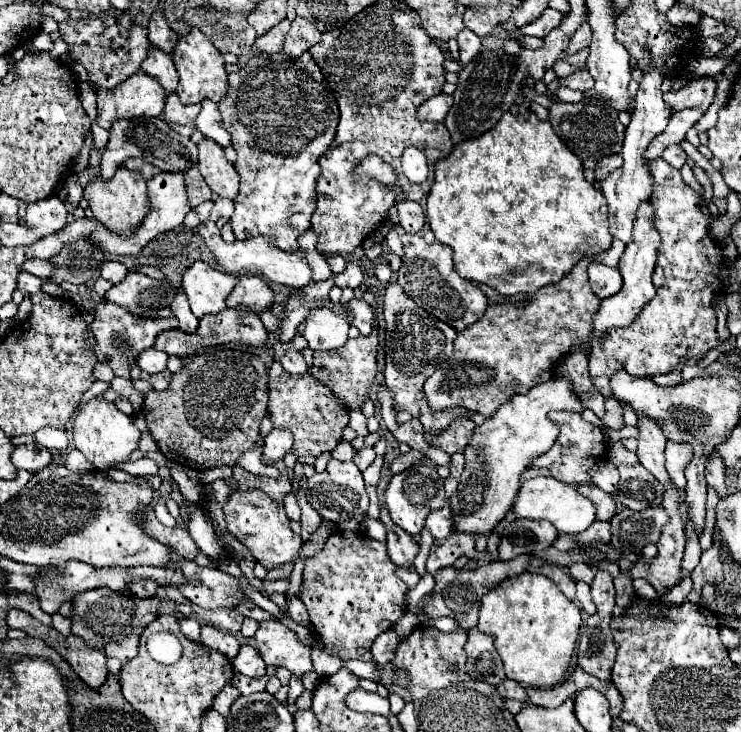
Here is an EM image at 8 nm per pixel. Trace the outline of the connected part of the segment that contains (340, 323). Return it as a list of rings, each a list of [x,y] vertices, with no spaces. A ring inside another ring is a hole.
[[[311,309],[305,319],[305,339],[311,349],[339,349],[345,345],[350,323],[343,315],[331,315],[331,309]],[[319,337],[319,339],[315,339]]]

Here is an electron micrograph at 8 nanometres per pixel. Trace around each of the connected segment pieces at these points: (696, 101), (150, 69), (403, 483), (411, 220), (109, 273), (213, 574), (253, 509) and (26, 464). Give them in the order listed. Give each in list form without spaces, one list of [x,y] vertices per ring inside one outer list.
[[[695,77],[681,91],[677,91],[677,93],[667,91],[663,97],[665,97],[665,103],[673,111],[687,109],[687,107],[707,111],[707,107],[715,99],[715,89],[717,89],[715,77]]]
[[[149,47],[149,55],[147,55],[147,59],[143,61],[141,71],[147,73],[149,77],[155,77],[167,93],[173,93],[173,91],[177,89],[179,77],[177,77],[173,59],[171,59],[169,55],[165,55],[163,51],[159,51],[159,49]]]
[[[413,465],[397,475],[393,475],[389,487],[385,489],[385,507],[393,519],[395,525],[405,529],[407,533],[419,533],[425,525],[425,517],[441,509],[445,505],[445,491],[443,491],[443,479],[437,475],[435,467],[431,465]]]
[[[401,201],[401,203],[397,203],[397,209],[399,209],[401,227],[407,233],[421,233],[423,225],[425,225],[425,213],[423,213],[421,205],[415,201]]]
[[[105,261],[103,267],[101,267],[101,277],[111,281],[113,285],[121,283],[127,275],[127,267],[123,263],[113,263],[113,261]]]
[[[181,559],[175,563],[175,567],[183,569],[189,583],[181,585],[179,591],[195,605],[205,609],[235,609],[243,599],[245,593],[239,585],[239,581],[233,575],[227,575],[225,571],[211,569],[211,567],[199,567],[193,561]]]
[[[235,491],[227,503],[225,503],[225,519],[227,519],[227,529],[231,531],[233,537],[237,537],[241,543],[245,543],[253,557],[265,567],[265,569],[275,569],[281,567],[283,563],[291,561],[299,547],[301,547],[301,537],[295,535],[289,527],[289,517],[285,515],[283,505],[271,501],[265,493],[261,491]]]
[[[29,443],[15,447],[15,451],[11,453],[11,461],[17,469],[37,473],[39,469],[45,469],[51,463],[51,455],[47,449],[39,447],[37,443]]]

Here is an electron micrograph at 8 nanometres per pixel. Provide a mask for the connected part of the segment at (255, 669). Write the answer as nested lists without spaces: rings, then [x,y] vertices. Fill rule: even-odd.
[[[241,645],[241,653],[237,653],[237,657],[231,663],[239,673],[243,673],[247,677],[263,677],[265,675],[265,663],[251,645]]]

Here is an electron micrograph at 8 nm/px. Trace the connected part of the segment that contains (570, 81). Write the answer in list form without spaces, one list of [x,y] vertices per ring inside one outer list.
[[[575,71],[569,77],[559,79],[559,83],[561,87],[569,87],[569,89],[581,89],[581,91],[593,89],[593,77],[587,71]]]

